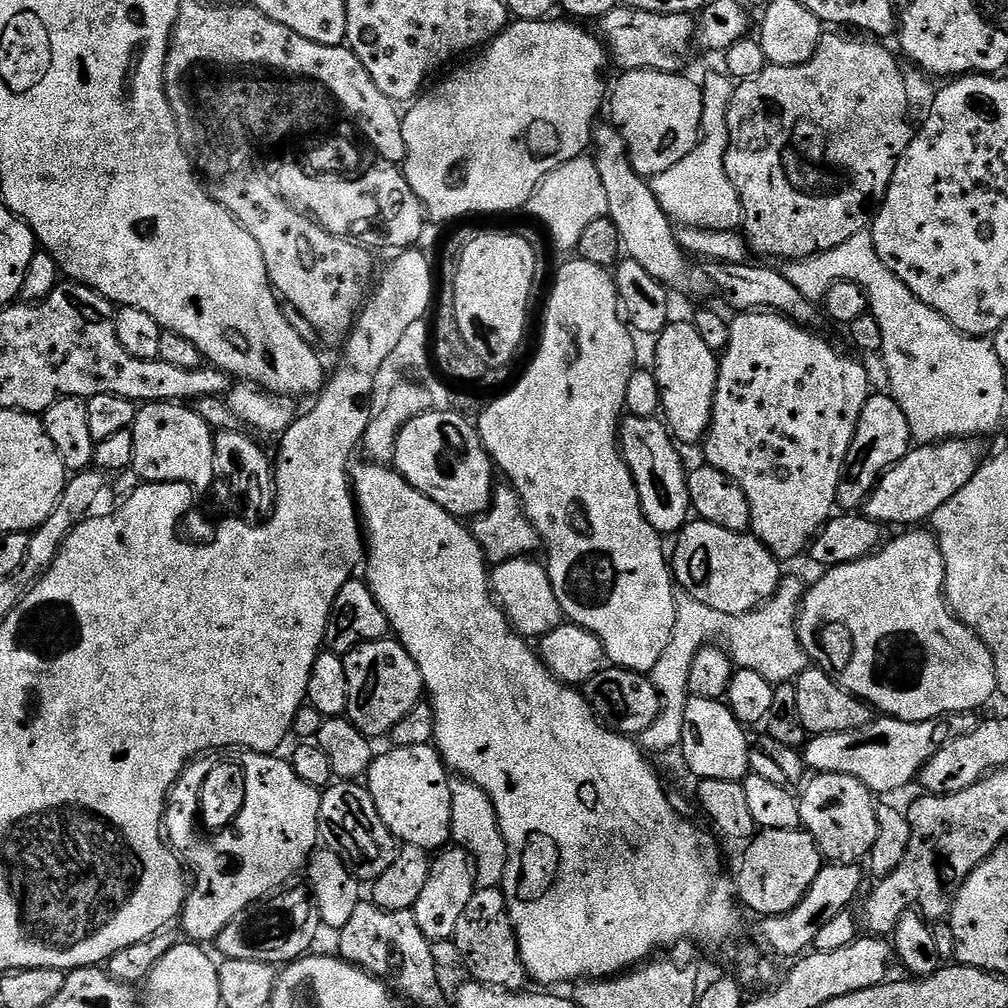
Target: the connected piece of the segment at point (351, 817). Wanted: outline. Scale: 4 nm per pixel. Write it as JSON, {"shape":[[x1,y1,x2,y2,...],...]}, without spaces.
{"shape":[[336,782,323,789,320,797,320,835,323,847,329,848,361,882,377,880,394,862,398,841,382,822,374,798,360,782]]}

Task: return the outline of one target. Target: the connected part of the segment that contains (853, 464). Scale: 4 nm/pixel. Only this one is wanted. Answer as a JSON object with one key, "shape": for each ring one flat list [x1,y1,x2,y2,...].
{"shape":[[890,394,869,395,866,406,862,406,856,433,850,442,850,450,846,454,844,472,838,482,837,505,844,510,863,509,868,501,868,495,876,489,876,483,881,476,892,465,897,464,910,451,913,444,914,437,906,422,906,414,902,414,902,406,898,406,895,398]]}

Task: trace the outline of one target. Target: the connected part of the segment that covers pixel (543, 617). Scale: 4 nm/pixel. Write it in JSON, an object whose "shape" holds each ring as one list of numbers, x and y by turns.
{"shape":[[520,557,495,565,490,572,490,583,508,623,525,638,550,634,550,630,557,628,565,619,562,606,558,606,558,597,554,594,548,569,541,561,539,564,536,558]]}

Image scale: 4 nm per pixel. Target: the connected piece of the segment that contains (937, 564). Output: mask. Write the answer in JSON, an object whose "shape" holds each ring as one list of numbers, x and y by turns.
{"shape":[[904,530,901,536,896,536,892,541,885,543,876,549,870,556,864,556,858,562,843,564,837,568,827,569,824,577,816,585,809,587,804,594,804,603,800,605,800,615,796,621,796,633,800,644,804,647,804,653,815,667,827,670,834,677,837,684,857,696,865,704,871,706,877,713,893,720,902,722,926,722,951,718,957,714,972,714,980,708,993,695,997,695,996,671,994,670,994,658,990,650,978,637,968,629,956,617,955,612,948,607,948,599,944,596,944,559,940,543,931,531]]}

